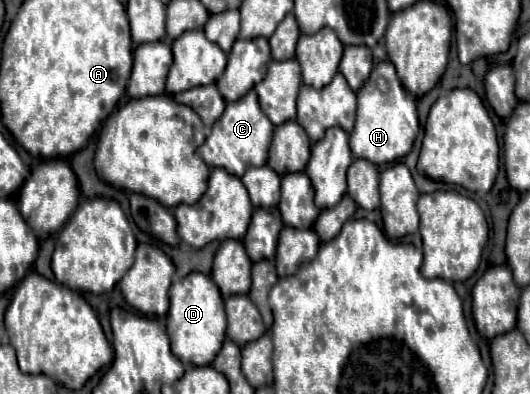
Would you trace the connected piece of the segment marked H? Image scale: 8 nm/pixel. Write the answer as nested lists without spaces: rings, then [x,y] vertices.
[[[376,62],[370,78],[356,92],[356,96],[356,124],[350,134],[350,150],[354,158],[364,158],[372,164],[388,164],[406,156],[418,134],[418,112],[416,100],[408,94],[408,90],[404,90],[400,78],[396,78],[396,68],[392,62]]]

